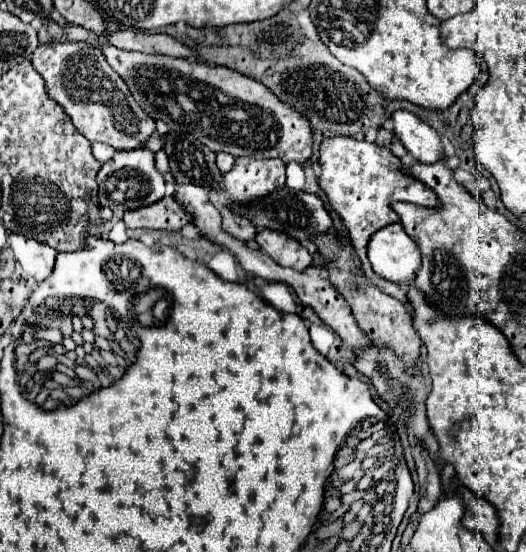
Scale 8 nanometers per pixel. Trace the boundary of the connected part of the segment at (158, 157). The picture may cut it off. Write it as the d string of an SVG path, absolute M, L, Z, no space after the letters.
M163 150L155 154L155 164L157 164L159 172L163 174L165 182L167 182L169 186L173 186L173 174L171 174L171 170L169 170L169 160L167 160L167 154L165 154Z

